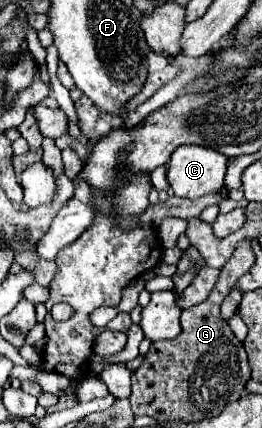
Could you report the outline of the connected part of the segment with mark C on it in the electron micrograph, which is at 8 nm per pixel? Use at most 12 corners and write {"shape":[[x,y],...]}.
{"shape":[[179,146],[167,180],[181,198],[223,186],[227,158]]}

